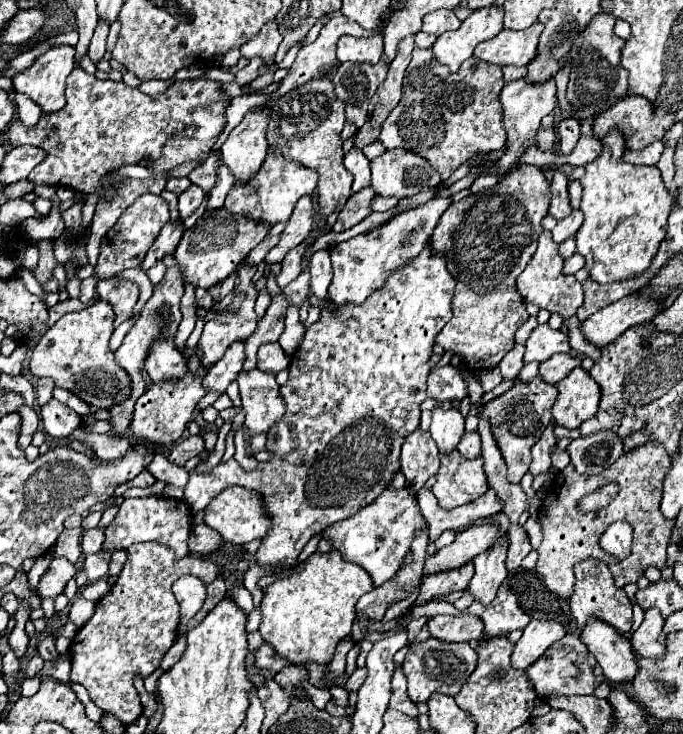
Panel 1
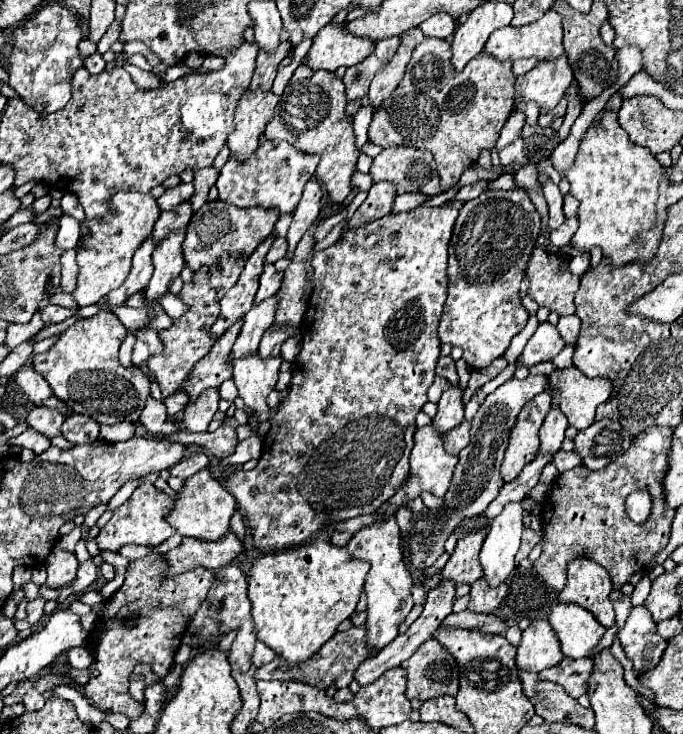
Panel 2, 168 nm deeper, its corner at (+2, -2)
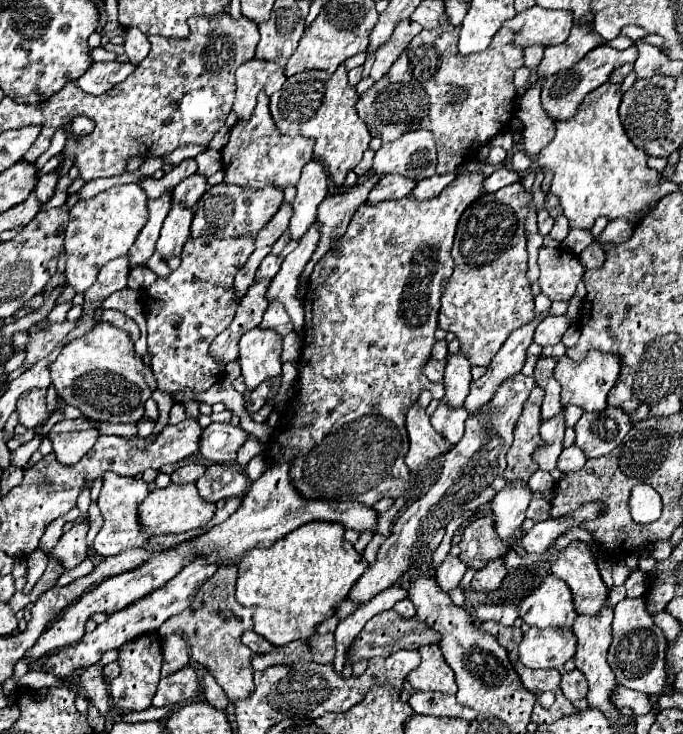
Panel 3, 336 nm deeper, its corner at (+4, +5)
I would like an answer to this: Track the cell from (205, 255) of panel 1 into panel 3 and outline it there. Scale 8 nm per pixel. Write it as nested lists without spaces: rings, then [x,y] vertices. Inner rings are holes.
[[[216,185],[210,187],[200,201],[196,203],[196,213],[190,227],[190,237],[198,239],[200,235],[256,235],[278,211],[278,207],[284,203],[282,189],[278,187],[266,187],[266,189],[242,189],[234,185]]]

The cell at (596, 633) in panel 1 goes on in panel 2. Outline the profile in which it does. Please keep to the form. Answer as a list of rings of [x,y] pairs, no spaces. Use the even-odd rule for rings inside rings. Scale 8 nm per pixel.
[[[552,604],[546,620],[568,658],[588,658],[606,630],[588,610],[576,604]]]

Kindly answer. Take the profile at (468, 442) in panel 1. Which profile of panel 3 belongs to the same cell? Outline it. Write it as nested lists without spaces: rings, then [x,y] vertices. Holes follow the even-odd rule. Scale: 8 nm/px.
[[[440,401],[438,409],[430,417],[430,421],[432,421],[432,427],[440,435],[444,435],[452,445],[456,445],[462,439],[466,417],[468,417],[468,411],[464,407],[462,409],[450,409],[448,405],[442,405],[442,401]]]

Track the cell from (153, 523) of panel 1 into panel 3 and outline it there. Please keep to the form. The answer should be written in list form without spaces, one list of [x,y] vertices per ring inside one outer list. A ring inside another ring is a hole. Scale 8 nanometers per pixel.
[[[106,473],[104,485],[102,485],[102,491],[98,497],[98,507],[100,507],[102,517],[104,517],[104,527],[100,529],[100,533],[94,539],[94,551],[100,557],[118,555],[126,549],[142,547],[148,541],[146,527],[140,523],[140,517],[138,517],[138,507],[146,499],[148,493],[150,493],[148,483],[144,479],[120,477],[116,473]]]

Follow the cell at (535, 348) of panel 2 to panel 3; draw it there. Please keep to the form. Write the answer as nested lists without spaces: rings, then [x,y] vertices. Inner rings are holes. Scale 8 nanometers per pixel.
[[[548,315],[548,317],[536,327],[536,331],[534,331],[534,343],[540,345],[540,347],[560,343],[560,339],[562,339],[562,335],[566,333],[568,325],[570,325],[570,321],[568,321],[564,315],[560,315],[560,317]]]

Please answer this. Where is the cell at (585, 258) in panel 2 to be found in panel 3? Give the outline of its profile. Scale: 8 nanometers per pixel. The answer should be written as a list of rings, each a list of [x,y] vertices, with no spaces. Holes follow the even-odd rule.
[[[592,243],[590,247],[586,247],[582,253],[580,253],[580,261],[586,269],[598,269],[604,261],[604,251],[598,243]]]

